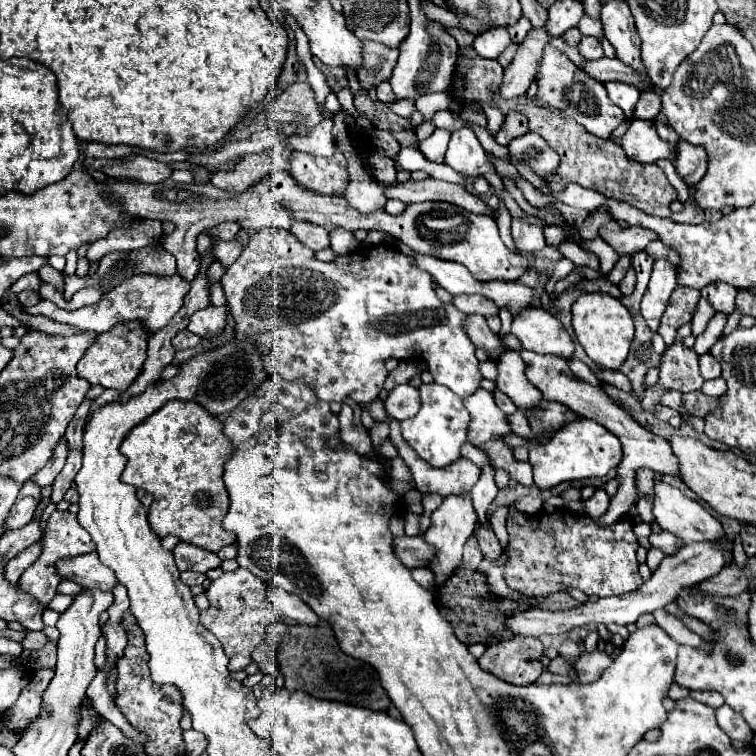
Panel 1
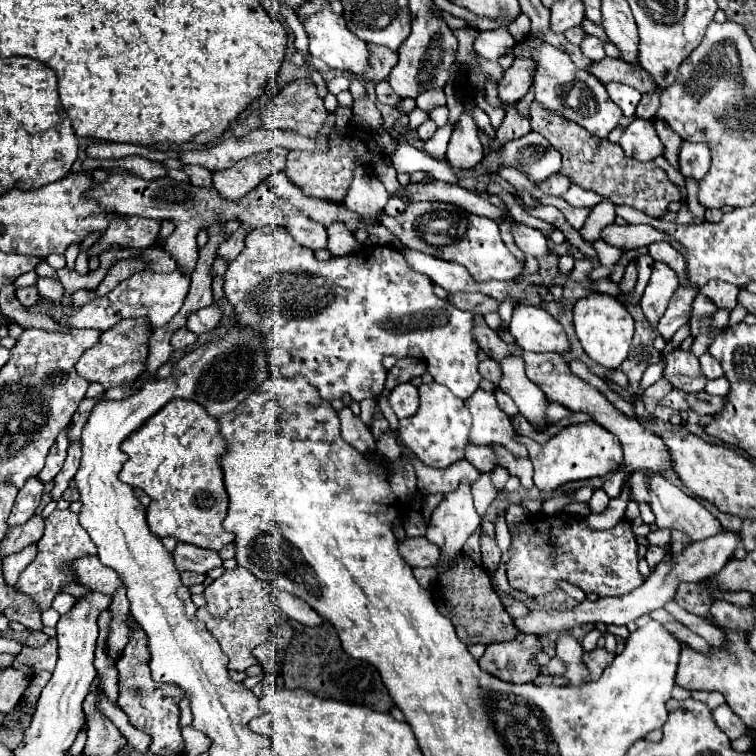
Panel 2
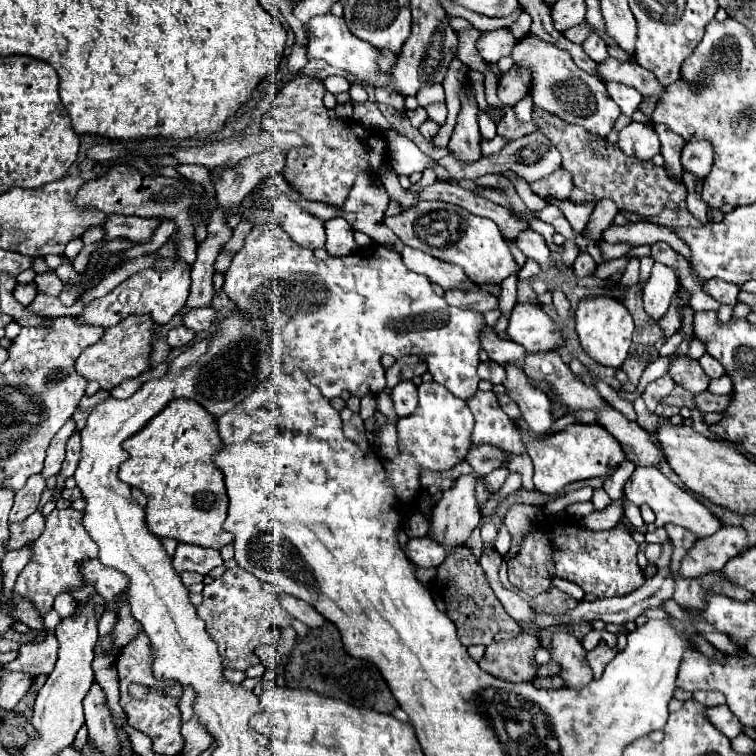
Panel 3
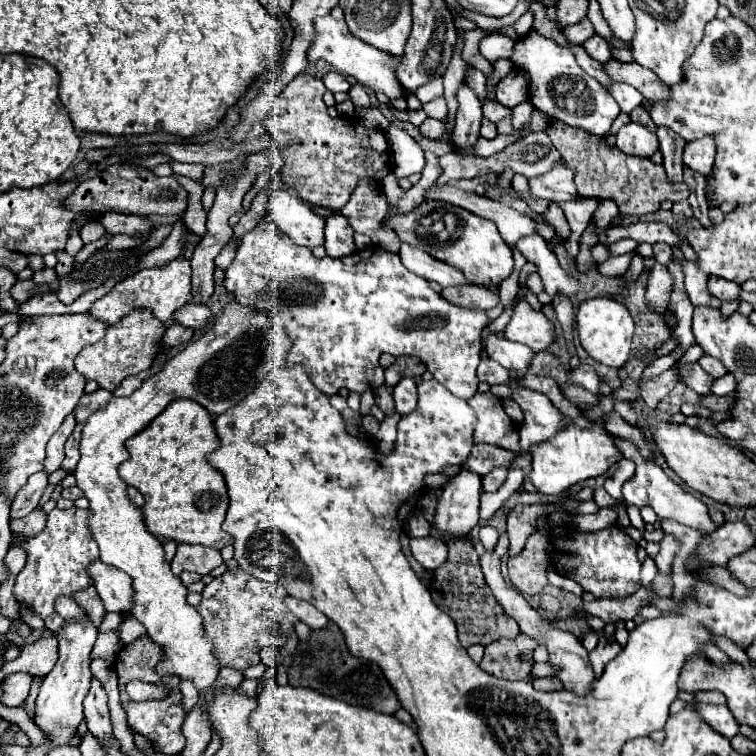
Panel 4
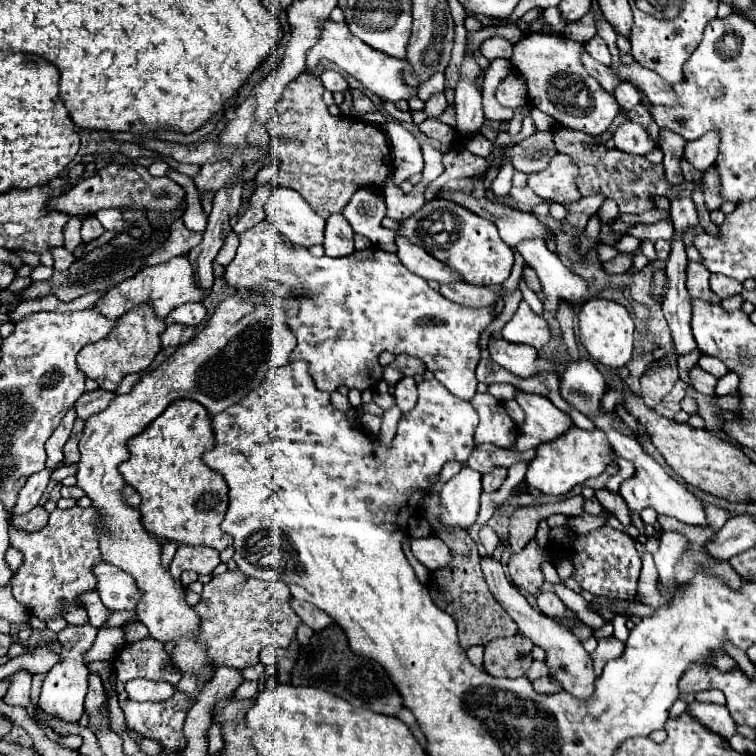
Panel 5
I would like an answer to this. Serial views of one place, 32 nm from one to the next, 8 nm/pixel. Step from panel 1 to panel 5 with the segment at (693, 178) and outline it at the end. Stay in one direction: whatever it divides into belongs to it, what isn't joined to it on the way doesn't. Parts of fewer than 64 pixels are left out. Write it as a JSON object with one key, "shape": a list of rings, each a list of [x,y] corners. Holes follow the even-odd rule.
{"shape":[[[708,132],[698,140],[692,140],[684,148],[684,158],[700,172],[710,168],[716,162],[718,156],[718,142],[720,142],[720,132]]]}

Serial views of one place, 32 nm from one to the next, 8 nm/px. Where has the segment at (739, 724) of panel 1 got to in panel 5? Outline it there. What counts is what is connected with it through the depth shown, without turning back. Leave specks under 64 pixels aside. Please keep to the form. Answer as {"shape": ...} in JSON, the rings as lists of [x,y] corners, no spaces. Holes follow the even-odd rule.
{"shape":[[[692,702],[692,704],[688,704],[688,714],[694,720],[698,720],[700,724],[706,724],[706,728],[716,732],[718,736],[732,738],[736,734],[736,722],[732,720],[726,706],[706,704],[706,702]]]}

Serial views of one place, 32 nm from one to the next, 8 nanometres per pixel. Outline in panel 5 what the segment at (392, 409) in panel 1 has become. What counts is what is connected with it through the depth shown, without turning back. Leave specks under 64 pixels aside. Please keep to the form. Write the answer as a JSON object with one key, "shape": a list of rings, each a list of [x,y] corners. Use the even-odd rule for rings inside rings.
{"shape":[[[406,376],[404,380],[400,380],[400,382],[394,386],[394,398],[396,398],[396,404],[398,404],[398,408],[400,408],[402,412],[412,410],[414,404],[416,404],[416,398],[418,398],[414,378]]]}

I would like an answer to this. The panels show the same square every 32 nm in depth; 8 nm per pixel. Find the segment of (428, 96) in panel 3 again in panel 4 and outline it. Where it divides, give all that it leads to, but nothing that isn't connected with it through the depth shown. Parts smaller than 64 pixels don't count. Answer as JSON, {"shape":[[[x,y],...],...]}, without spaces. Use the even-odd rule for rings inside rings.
{"shape":[[[436,76],[436,78],[430,80],[428,84],[420,86],[420,88],[416,90],[416,96],[418,96],[418,100],[420,100],[422,104],[426,104],[426,102],[438,98],[438,96],[442,96],[442,76]]]}

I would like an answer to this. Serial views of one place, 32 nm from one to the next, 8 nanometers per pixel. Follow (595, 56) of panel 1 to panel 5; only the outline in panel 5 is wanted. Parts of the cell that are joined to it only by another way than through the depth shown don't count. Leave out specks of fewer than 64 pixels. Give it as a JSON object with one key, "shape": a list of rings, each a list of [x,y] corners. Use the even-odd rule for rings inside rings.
{"shape":[[[594,36],[592,40],[586,42],[586,52],[588,52],[594,60],[598,60],[600,64],[612,66],[612,58],[610,58],[608,46],[606,46],[606,42],[604,42],[600,36]]]}

